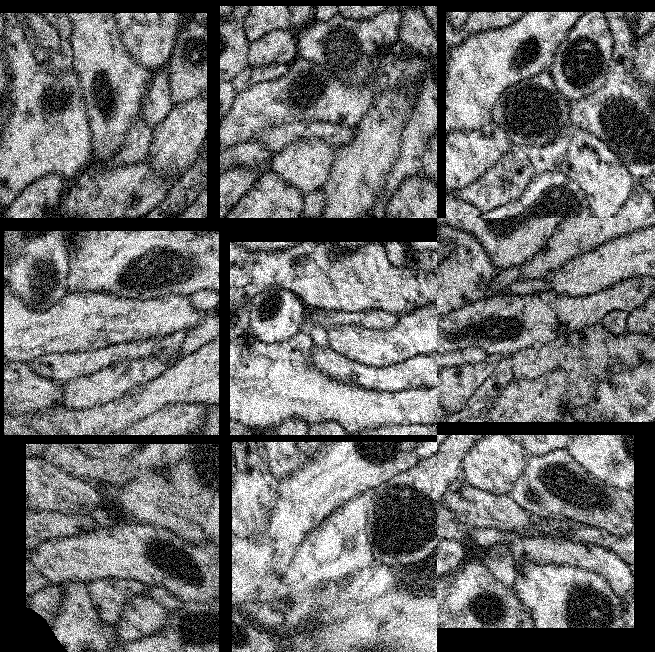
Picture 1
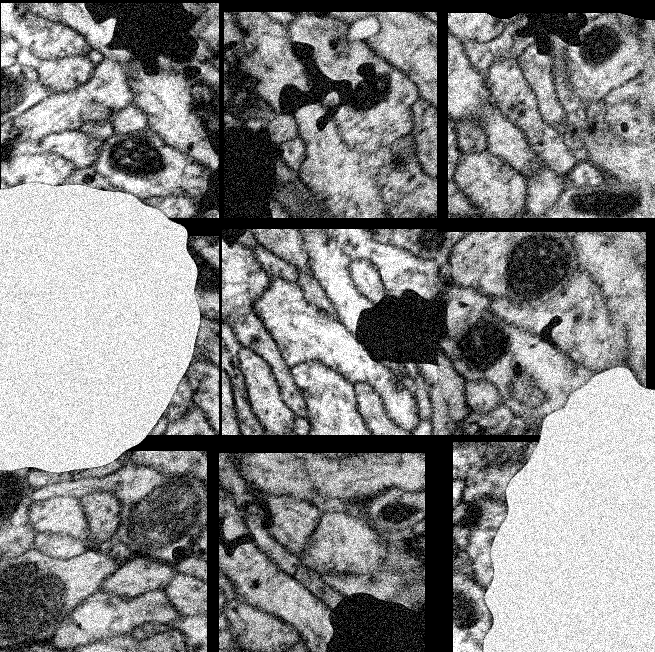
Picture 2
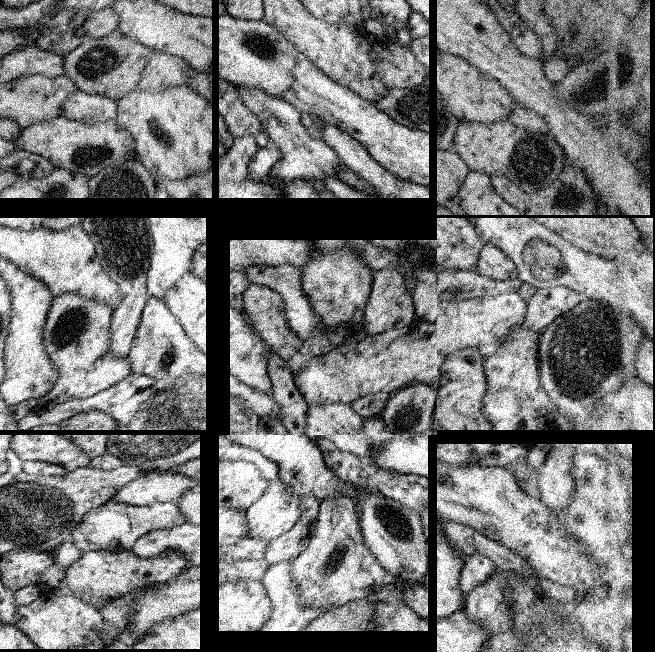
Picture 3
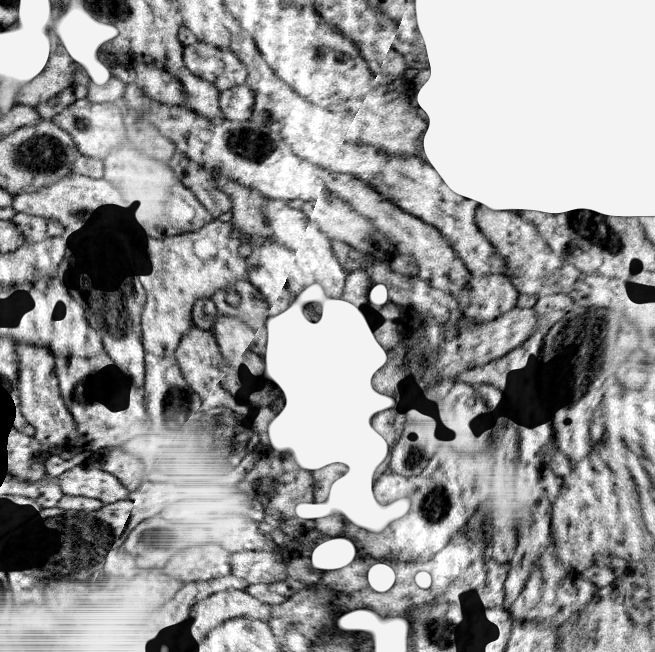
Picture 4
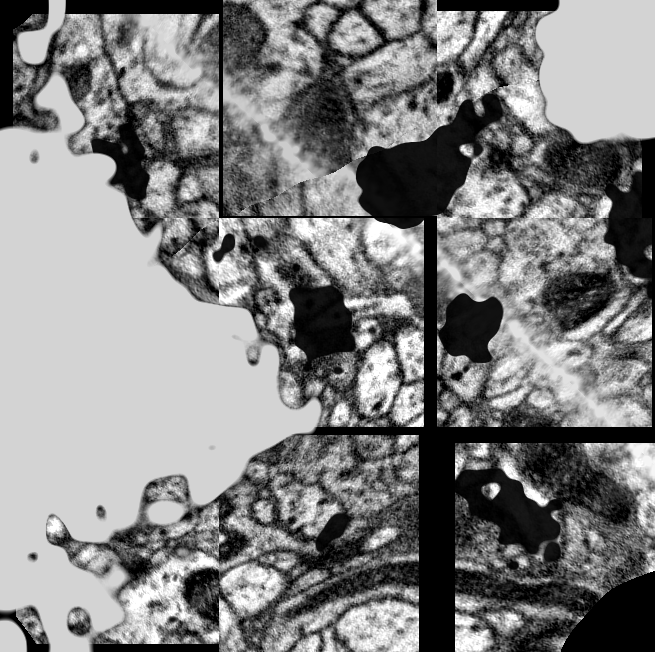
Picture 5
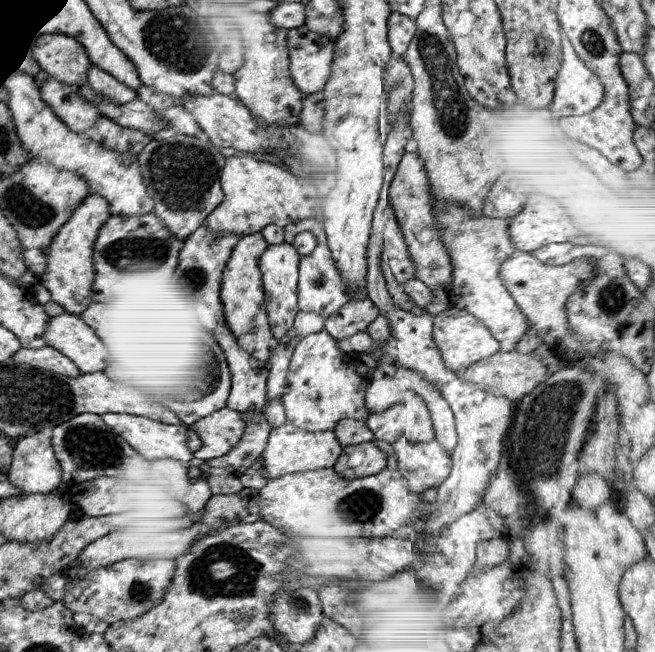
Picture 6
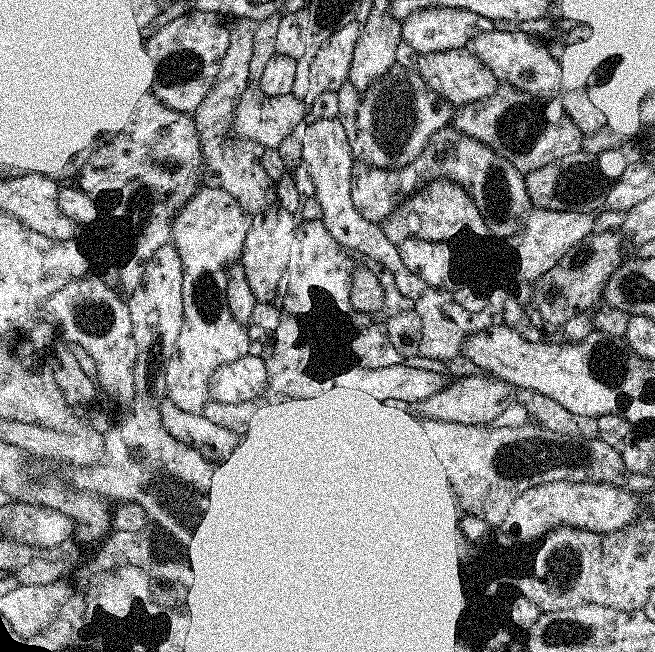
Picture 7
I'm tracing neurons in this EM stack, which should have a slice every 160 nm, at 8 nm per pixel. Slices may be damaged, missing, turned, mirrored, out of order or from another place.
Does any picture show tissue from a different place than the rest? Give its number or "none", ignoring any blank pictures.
5

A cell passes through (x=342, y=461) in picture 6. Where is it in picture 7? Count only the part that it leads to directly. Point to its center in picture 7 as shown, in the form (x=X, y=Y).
(x=240, y=303)

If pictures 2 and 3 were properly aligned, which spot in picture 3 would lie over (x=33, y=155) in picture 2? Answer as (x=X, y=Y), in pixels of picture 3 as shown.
(x=8, y=79)

